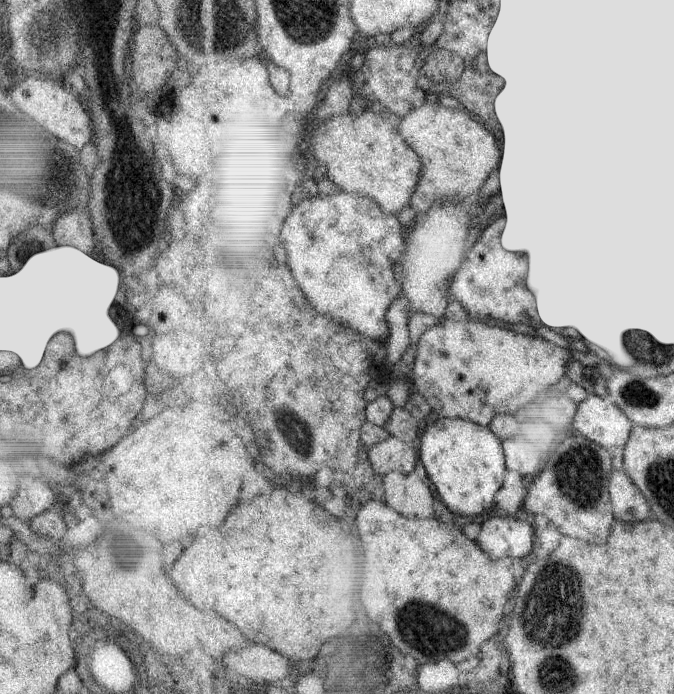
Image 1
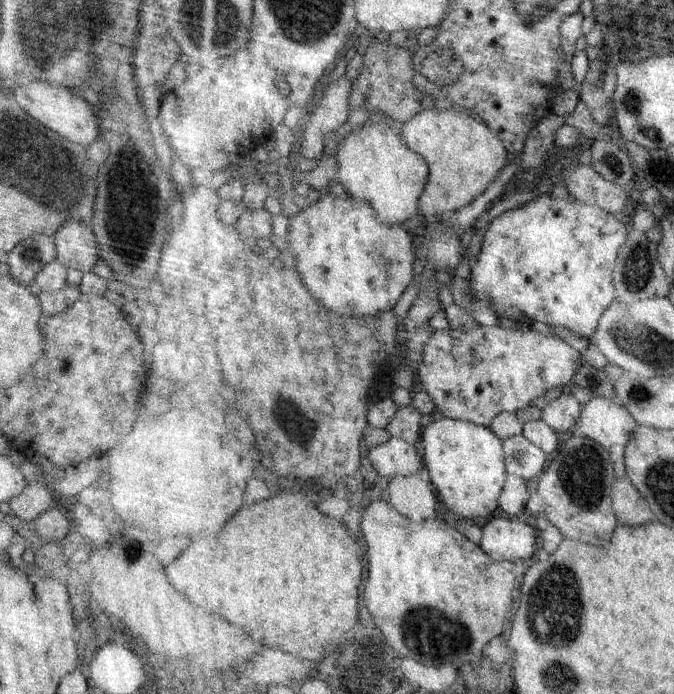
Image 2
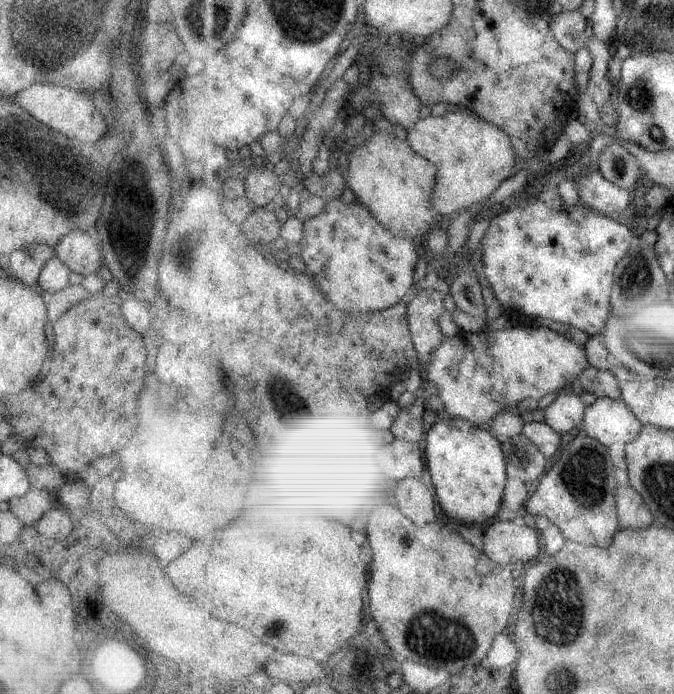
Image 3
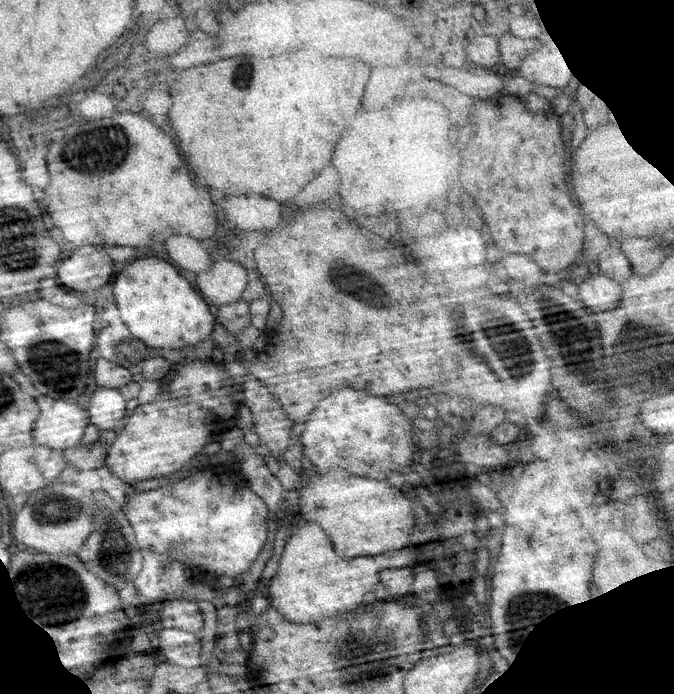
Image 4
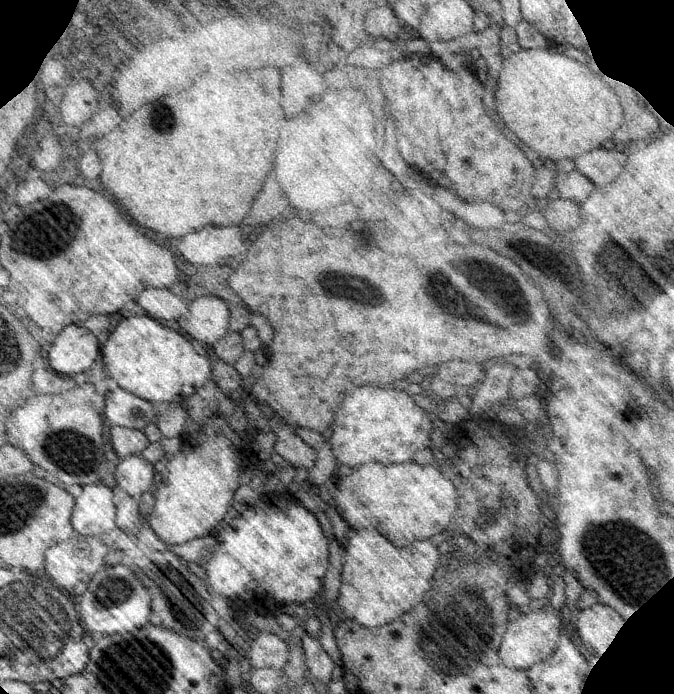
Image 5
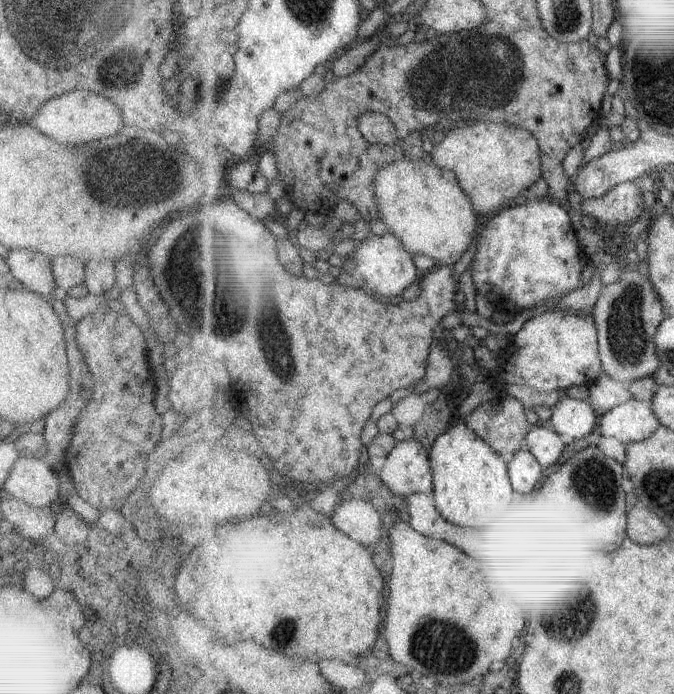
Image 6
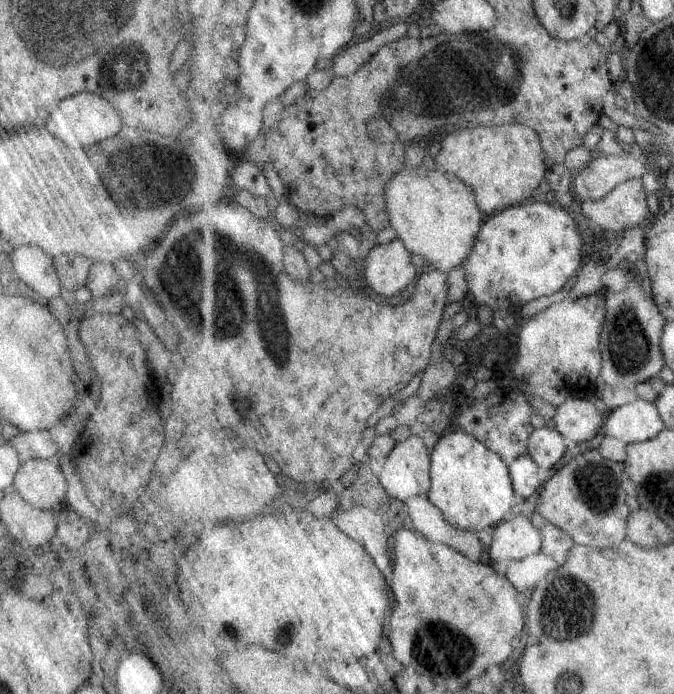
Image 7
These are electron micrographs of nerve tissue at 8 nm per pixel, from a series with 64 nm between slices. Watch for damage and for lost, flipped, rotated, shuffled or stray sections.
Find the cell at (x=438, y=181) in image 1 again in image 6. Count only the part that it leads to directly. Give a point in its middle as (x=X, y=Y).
(x=495, y=162)

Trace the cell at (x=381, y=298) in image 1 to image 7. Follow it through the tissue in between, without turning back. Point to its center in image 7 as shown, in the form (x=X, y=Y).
(x=389, y=269)

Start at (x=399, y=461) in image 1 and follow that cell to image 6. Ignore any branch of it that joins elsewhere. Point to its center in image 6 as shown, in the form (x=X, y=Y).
(x=407, y=471)

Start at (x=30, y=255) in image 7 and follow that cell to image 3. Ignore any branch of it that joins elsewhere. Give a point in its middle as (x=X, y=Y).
(x=25, y=264)

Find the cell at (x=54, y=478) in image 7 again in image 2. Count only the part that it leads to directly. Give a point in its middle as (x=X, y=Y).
(x=0, y=480)

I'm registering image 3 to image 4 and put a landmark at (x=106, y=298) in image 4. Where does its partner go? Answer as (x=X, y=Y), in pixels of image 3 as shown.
(x=510, y=508)

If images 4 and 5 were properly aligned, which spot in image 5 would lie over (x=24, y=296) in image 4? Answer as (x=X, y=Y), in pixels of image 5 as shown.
(x=23, y=394)

